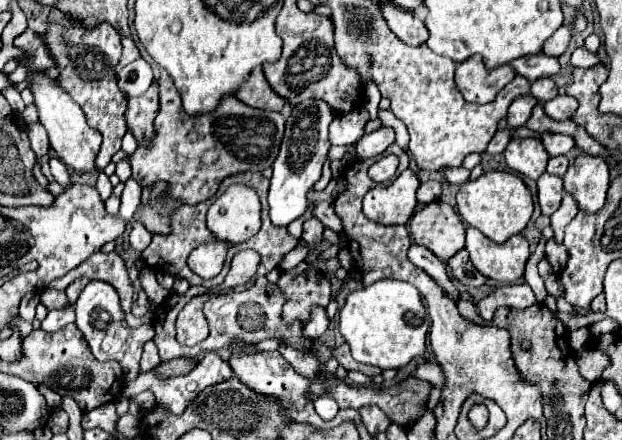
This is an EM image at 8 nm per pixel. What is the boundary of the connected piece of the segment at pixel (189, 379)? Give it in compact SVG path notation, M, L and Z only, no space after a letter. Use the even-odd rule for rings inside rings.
M209 352L189 374L183 374L183 376L159 378L155 372L143 372L135 382L127 382L127 384L125 384L123 394L125 394L125 396L133 396L133 394L139 394L139 392L143 392L143 390L151 390L151 392L155 394L155 398L157 398L157 404L159 404L163 410L167 410L167 412L171 412L171 414L181 414L181 412L197 398L197 394L199 394L201 390L205 390L207 386L213 386L213 384L219 384L219 382L231 378L231 374L233 374L231 366L229 366L225 360L221 360L217 354L211 354L211 352Z

